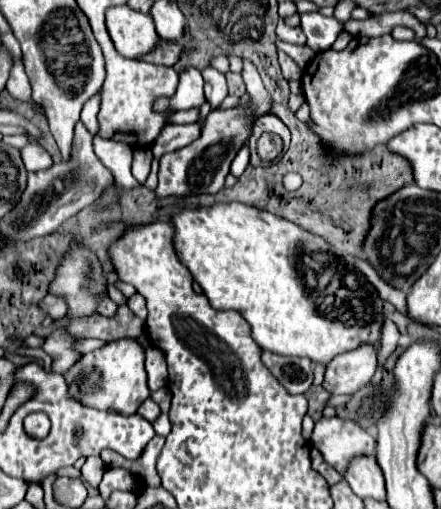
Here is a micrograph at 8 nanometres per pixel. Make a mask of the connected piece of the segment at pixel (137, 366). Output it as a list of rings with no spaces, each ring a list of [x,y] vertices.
[[[130,338],[108,342],[106,346],[80,356],[62,376],[68,384],[68,396],[96,410],[134,414],[138,404],[150,396],[144,372],[144,348]]]

